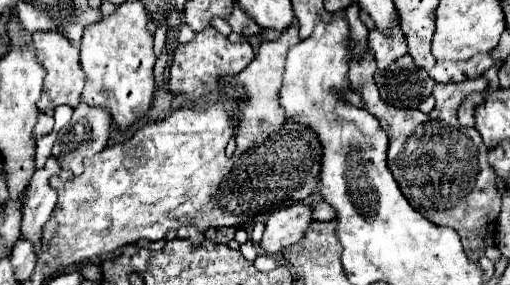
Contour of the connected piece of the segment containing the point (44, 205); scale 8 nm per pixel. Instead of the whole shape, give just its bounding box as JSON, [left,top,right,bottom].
[22,156,62,250]

